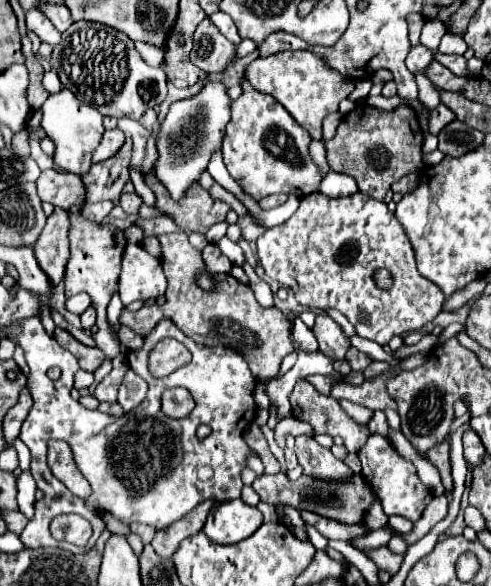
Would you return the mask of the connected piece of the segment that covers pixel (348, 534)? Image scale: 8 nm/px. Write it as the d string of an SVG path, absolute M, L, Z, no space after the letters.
M300 511L300 517L310 523L314 529L318 529L326 539L352 539L352 537L362 537L370 529L366 525L344 525L334 519L320 517L312 511Z

